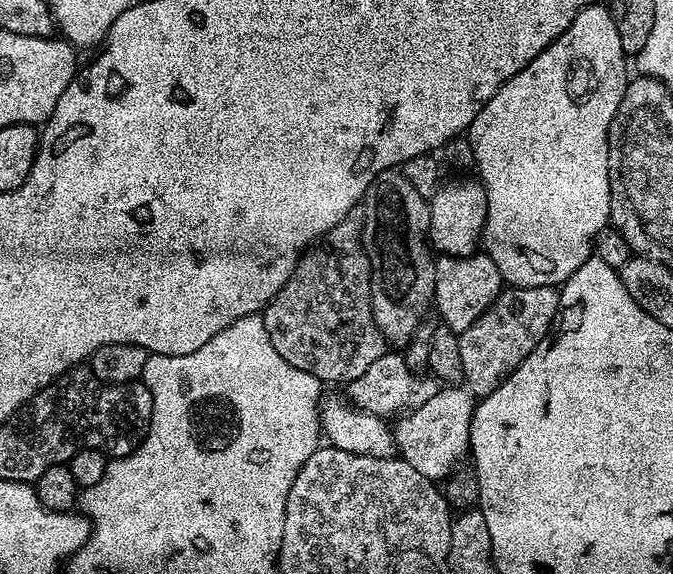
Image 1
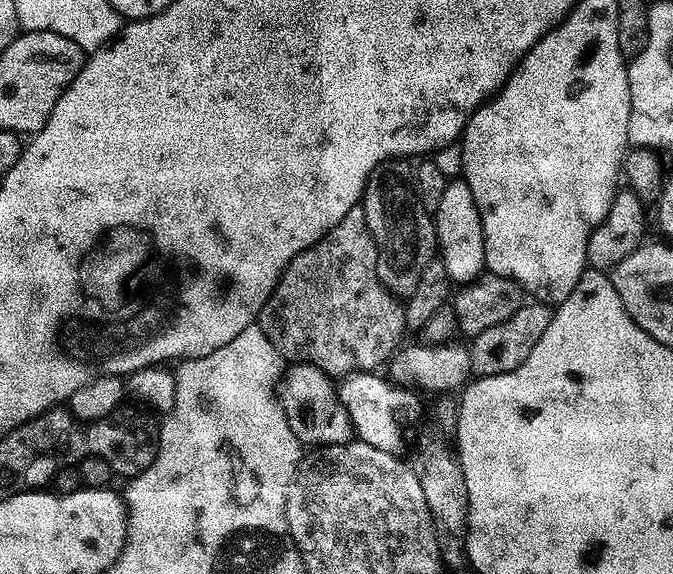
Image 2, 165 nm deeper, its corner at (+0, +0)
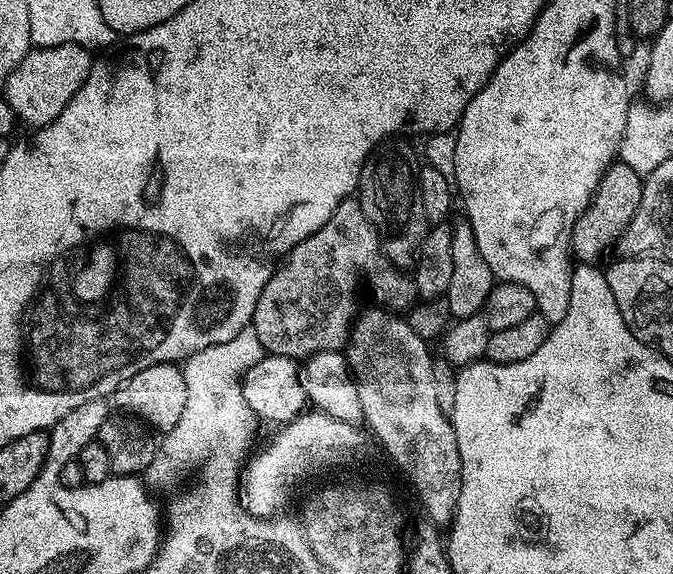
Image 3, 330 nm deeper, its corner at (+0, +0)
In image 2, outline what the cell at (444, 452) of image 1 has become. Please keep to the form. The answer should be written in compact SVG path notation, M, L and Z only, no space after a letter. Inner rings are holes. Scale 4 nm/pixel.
M358 372L343 381L339 385L340 401L342 406L346 406L346 414L352 423L352 431L361 441L369 443L370 446L380 450L388 451L394 456L400 456L404 451L404 431L411 424L416 424L420 420L420 400L415 391L407 386L401 386L391 379L383 380L376 372Z

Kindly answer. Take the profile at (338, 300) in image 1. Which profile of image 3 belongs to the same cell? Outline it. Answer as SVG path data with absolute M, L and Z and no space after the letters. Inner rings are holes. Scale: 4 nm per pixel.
M359 199L343 200L326 222L310 238L298 242L288 251L276 266L276 273L266 282L262 294L258 298L258 306L254 306L250 325L258 334L258 342L262 342L265 353L274 356L289 356L291 360L313 356L315 352L335 352L343 349L348 343L348 334L352 330L354 317L357 315L356 287L363 280L368 280L368 288L377 296L381 305L392 310L407 310L417 303L416 281L405 274L389 260L384 252L382 237L377 228L368 221L362 210Z

